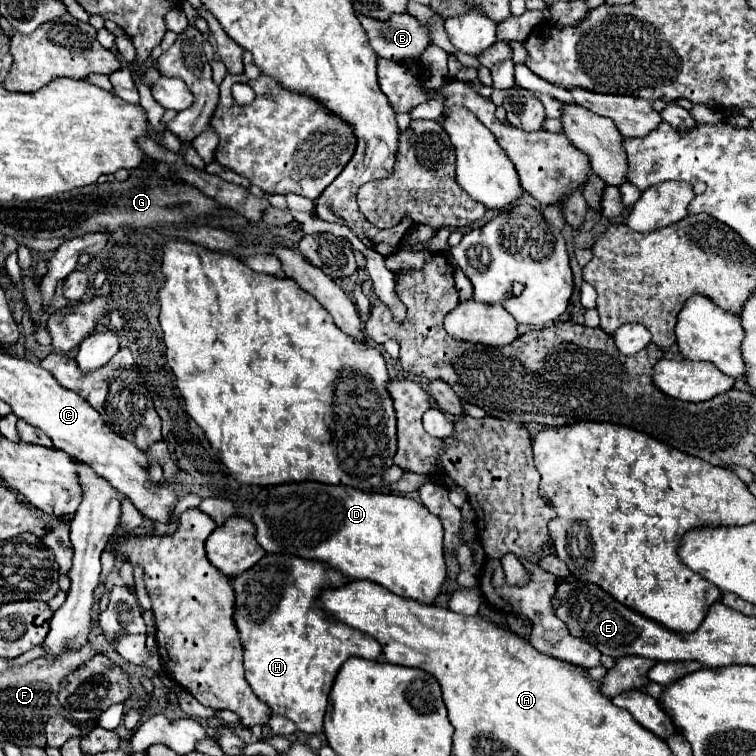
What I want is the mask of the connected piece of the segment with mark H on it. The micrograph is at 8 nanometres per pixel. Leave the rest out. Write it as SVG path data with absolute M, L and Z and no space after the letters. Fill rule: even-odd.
M264 555L262 561L250 567L246 573L232 577L232 587L236 595L234 605L234 625L240 633L240 641L244 647L244 669L246 681L254 689L254 693L270 707L272 715L284 715L296 723L296 727L304 733L316 735L322 731L324 713L328 707L328 695L334 683L334 677L342 663L350 657L378 659L382 655L380 643L352 627L336 621L326 611L314 607L314 599L324 587L344 585L348 577L340 571L322 565L318 561L306 561L290 555Z

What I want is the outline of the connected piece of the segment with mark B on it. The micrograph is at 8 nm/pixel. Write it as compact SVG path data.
M410 13L390 17L390 21L374 21L374 17L358 15L364 31L368 33L370 47L386 59L404 61L420 59L426 47L432 43L430 27L420 25Z

